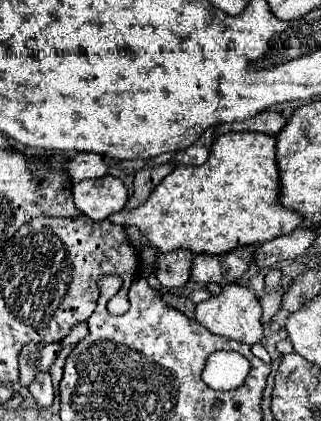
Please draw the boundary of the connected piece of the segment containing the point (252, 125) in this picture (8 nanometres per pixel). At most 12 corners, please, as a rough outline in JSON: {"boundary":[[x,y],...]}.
{"boundary":[[261,111],[231,123],[231,131],[275,137],[285,125],[277,111]]}

